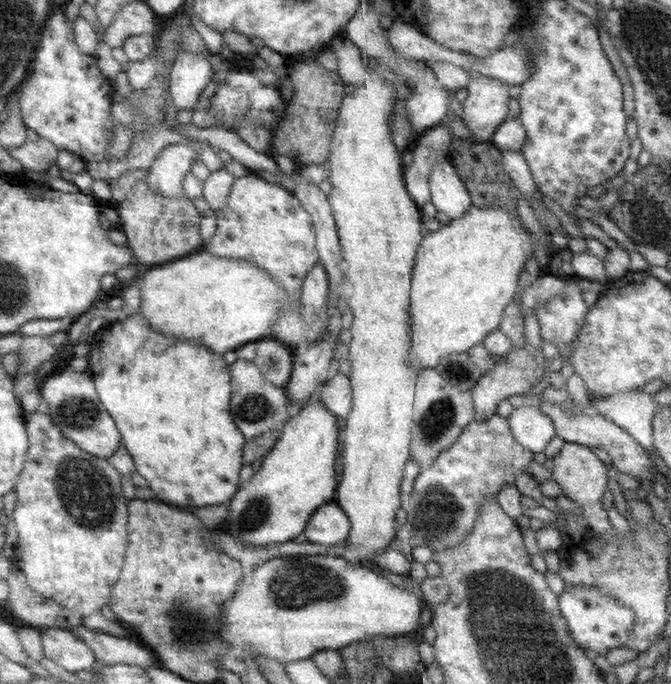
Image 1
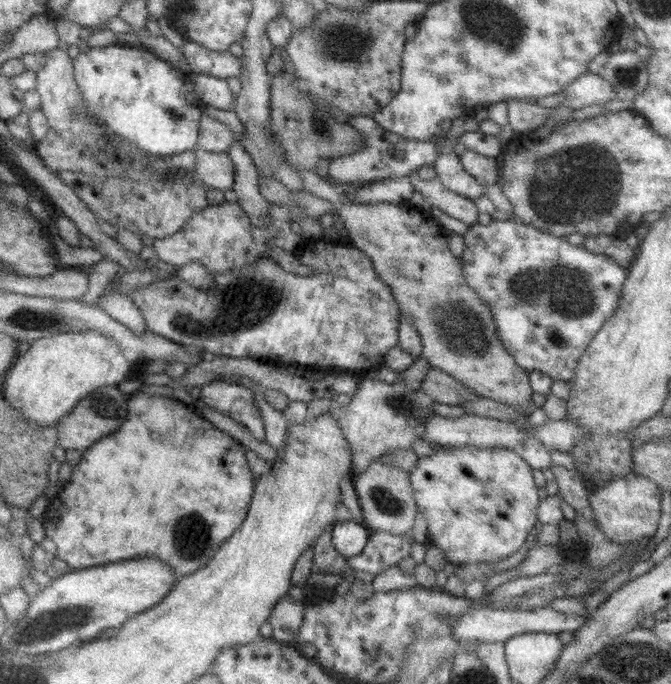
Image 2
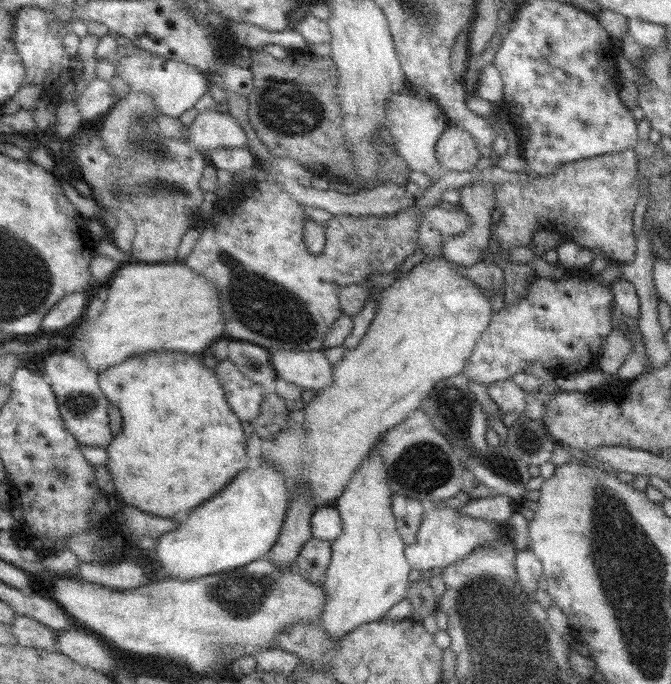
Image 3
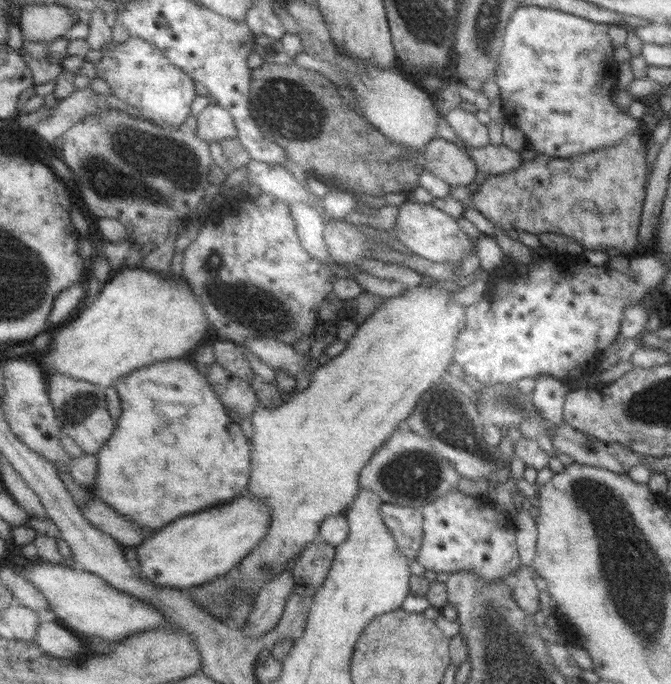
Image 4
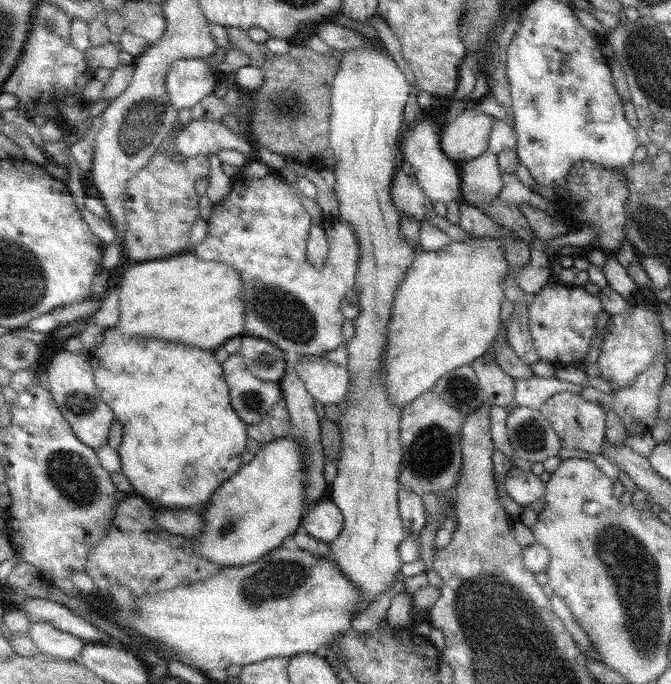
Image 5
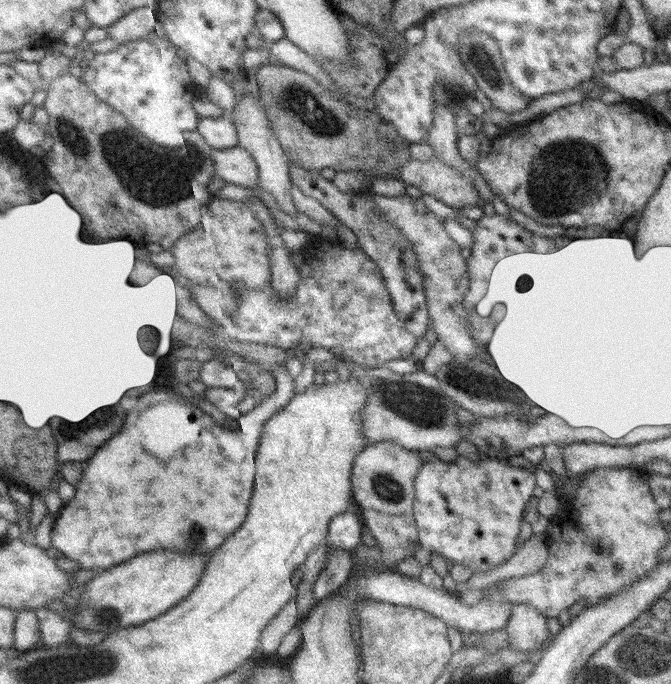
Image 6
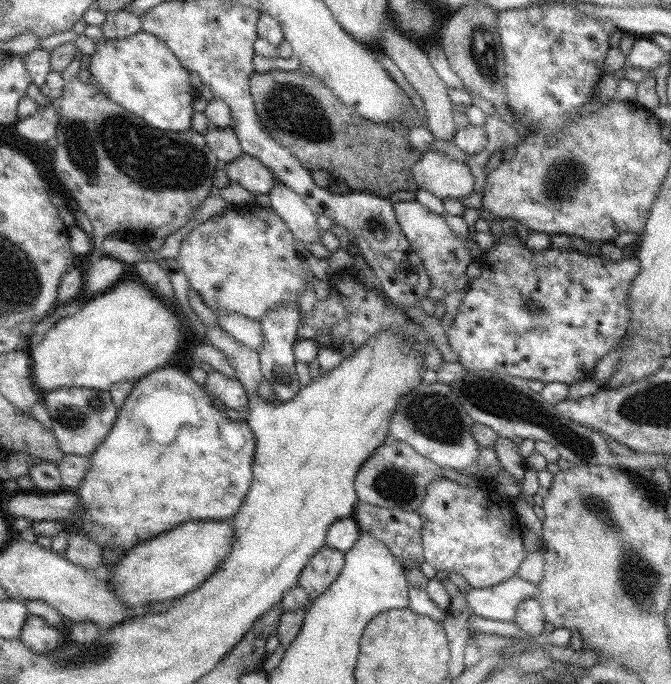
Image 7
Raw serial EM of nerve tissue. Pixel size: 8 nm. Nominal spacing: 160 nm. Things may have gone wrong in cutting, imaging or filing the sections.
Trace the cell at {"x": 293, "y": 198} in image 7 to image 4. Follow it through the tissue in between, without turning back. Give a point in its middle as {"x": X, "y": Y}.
{"x": 309, "y": 222}

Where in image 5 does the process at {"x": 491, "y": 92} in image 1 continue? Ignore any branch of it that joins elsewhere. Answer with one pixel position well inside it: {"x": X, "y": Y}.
{"x": 467, "y": 138}

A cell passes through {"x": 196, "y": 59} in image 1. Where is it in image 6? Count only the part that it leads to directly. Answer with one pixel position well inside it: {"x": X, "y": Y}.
{"x": 146, "y": 86}

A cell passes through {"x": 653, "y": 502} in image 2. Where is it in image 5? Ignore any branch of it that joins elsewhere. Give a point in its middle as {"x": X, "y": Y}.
{"x": 617, "y": 570}

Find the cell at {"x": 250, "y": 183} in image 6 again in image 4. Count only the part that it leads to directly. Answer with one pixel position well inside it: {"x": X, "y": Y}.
{"x": 276, "y": 180}

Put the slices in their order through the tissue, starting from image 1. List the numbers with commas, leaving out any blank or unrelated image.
1, 5, 3, 4, 7, 6, 2

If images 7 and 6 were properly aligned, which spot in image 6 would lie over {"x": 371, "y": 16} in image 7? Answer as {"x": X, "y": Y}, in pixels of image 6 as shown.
{"x": 369, "y": 9}

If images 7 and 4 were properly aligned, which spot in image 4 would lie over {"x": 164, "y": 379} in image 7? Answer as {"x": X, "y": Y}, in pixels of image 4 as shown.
{"x": 164, "y": 379}

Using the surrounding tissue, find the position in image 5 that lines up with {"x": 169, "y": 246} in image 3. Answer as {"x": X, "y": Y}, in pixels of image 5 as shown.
{"x": 169, "y": 246}

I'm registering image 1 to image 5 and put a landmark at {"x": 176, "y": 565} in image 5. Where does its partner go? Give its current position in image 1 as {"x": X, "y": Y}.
{"x": 177, "y": 573}

